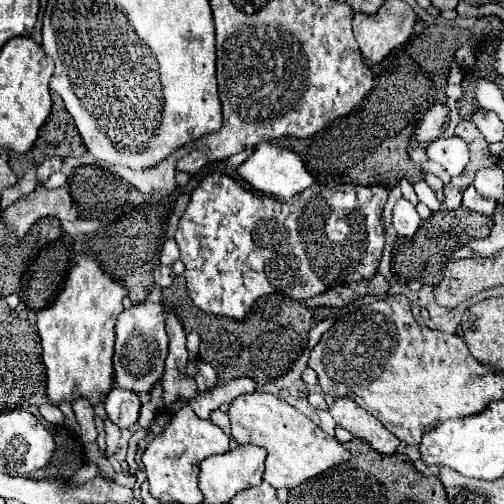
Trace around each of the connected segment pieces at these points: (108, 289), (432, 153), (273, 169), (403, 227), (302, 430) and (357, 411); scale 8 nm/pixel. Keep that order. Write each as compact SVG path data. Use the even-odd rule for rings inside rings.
M86 259L84 263L74 263L68 281L62 289L62 293L56 297L56 301L46 309L38 311L38 333L40 333L40 347L42 347L42 363L46 367L46 397L60 405L62 401L74 403L76 399L84 397L90 401L92 407L104 401L106 393L112 389L114 383L114 327L116 319L122 313L122 299L126 297L126 287L114 283L100 267L96 267L96 261Z
M448 137L448 139L436 139L432 145L426 147L428 159L440 163L452 177L460 175L462 169L470 161L468 145L460 137Z
M260 143L256 147L256 151L250 155L250 159L238 167L238 173L254 189L262 191L264 195L274 195L276 199L290 199L314 183L314 177L308 173L302 157L290 149L286 149L282 145L274 145L274 143Z
M400 199L396 205L394 205L394 211L392 211L392 227L396 229L398 235L406 235L406 237L412 237L418 227L420 227L422 219L416 211L416 207L412 203L408 203L406 199Z
M250 393L240 395L230 403L228 409L232 437L240 443L262 445L268 451L264 481L272 487L288 487L294 489L306 479L324 473L330 467L336 467L350 459L350 453L328 433L324 433L318 425L314 425L306 415L298 409L280 401L270 393Z
M350 397L334 399L334 405L330 407L330 415L340 427L350 431L358 439L364 439L378 453L382 455L396 453L400 441L386 427L382 427L380 421L376 421L376 417L364 413L364 409L360 409Z

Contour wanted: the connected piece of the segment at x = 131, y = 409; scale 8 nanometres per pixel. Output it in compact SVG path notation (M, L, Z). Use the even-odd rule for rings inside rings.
M112 389L104 401L104 409L108 417L118 427L132 427L136 425L138 413L140 413L140 397L134 391L128 389Z

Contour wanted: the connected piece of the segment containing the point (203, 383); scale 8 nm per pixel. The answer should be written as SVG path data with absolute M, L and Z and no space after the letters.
M196 361L196 375L194 375L194 379L196 379L196 385L198 385L198 389L200 391L208 391L208 389L214 389L214 385L216 385L216 369L212 367L212 365L206 365L206 363L202 363L202 361Z

